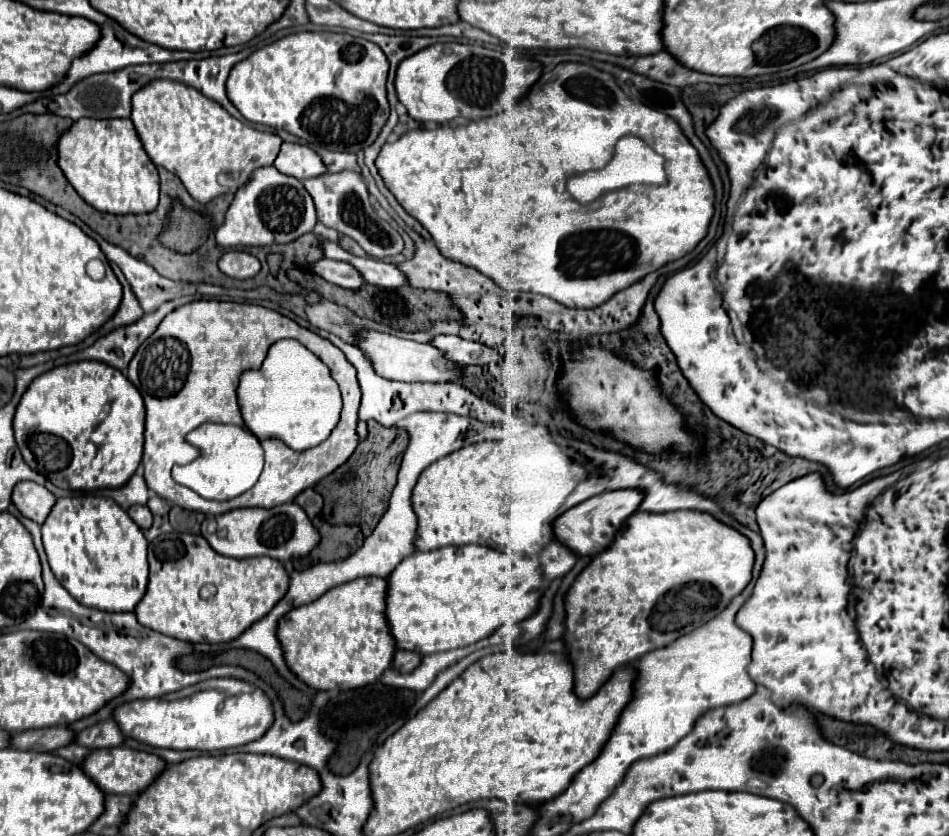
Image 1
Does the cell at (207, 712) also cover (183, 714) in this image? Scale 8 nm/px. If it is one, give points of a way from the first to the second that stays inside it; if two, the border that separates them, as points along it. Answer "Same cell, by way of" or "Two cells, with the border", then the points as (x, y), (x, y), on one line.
Same cell, by way of (195, 711)

